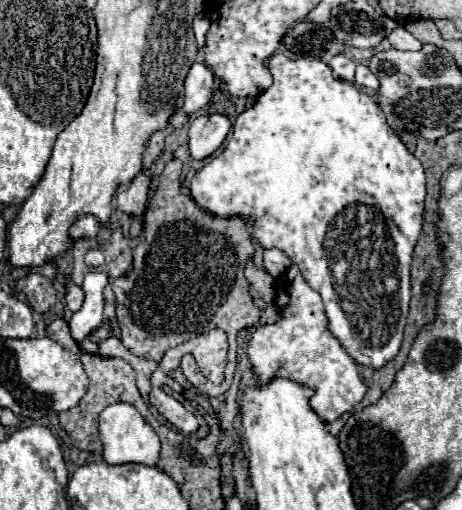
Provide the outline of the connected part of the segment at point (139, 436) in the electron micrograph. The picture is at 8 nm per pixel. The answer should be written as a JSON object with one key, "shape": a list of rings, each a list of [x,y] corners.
{"shape":[[[114,403],[108,405],[100,415],[100,437],[104,443],[104,461],[110,465],[122,465],[122,463],[144,463],[144,465],[156,465],[160,455],[160,439],[150,427],[150,423],[144,421],[144,417],[138,413],[138,409],[130,403]]]}

